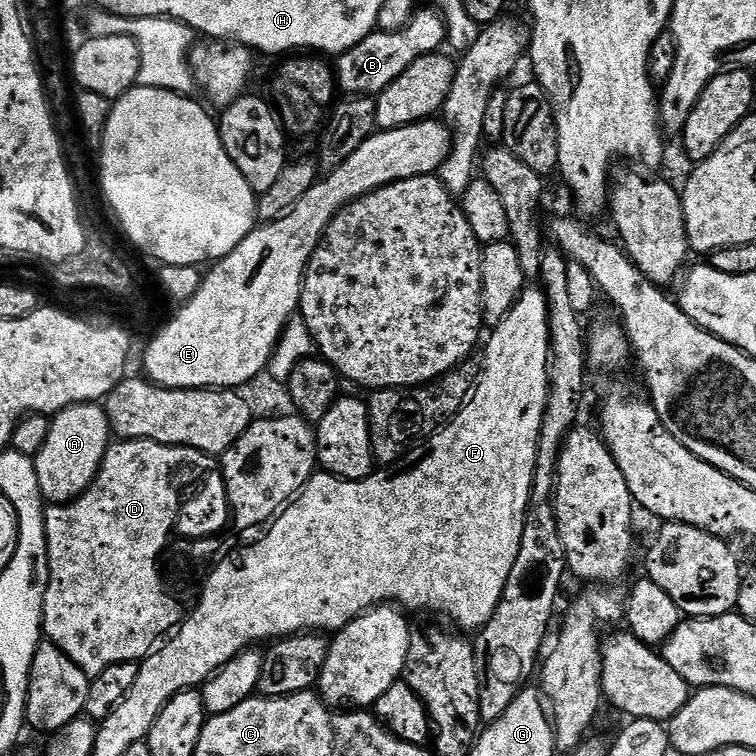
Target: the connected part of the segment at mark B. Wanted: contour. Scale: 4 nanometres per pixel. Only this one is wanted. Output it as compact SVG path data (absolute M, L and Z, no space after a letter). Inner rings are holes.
M431 6L421 7L412 16L412 21L397 32L384 32L377 30L371 32L365 40L358 42L348 52L339 53L334 64L334 75L339 91L345 97L349 96L371 96L380 95L402 70L409 68L414 61L431 52L441 51L446 44L446 33L444 31L444 18Z

